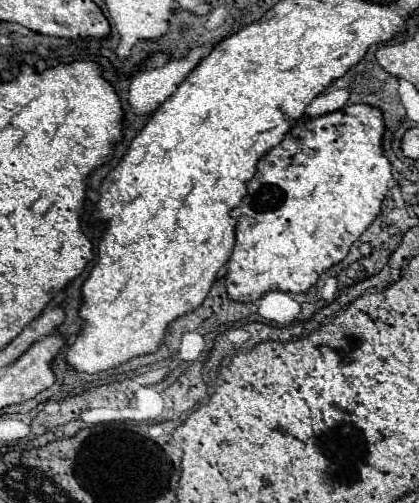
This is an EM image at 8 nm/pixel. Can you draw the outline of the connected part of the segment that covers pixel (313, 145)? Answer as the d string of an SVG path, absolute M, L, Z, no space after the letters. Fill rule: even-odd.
M354 104L342 110L296 124L284 140L268 150L252 180L246 182L248 196L232 210L236 220L236 244L226 264L226 292L234 302L256 302L270 290L306 292L326 270L338 264L350 246L380 214L380 204L392 182L392 166L382 150L382 114L374 106Z

